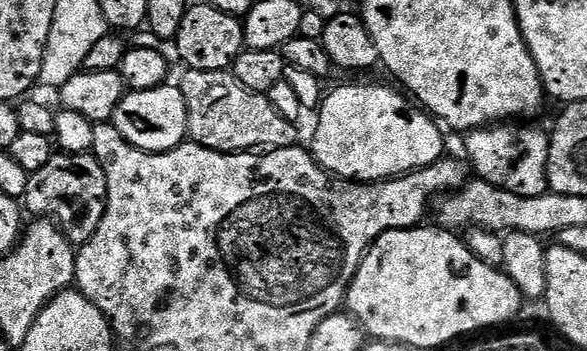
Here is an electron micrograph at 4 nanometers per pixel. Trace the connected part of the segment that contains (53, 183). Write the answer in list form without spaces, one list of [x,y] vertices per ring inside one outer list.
[[[60,151],[49,163],[29,175],[29,186],[25,190],[22,203],[35,218],[52,220],[58,224],[67,241],[81,246],[97,234],[97,226],[101,226],[101,218],[107,205],[107,183],[105,170],[96,162],[94,155]]]

